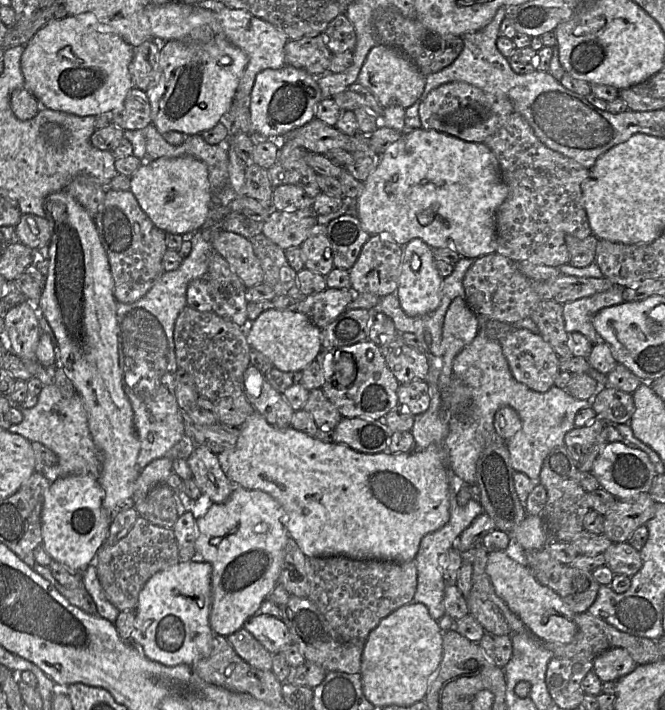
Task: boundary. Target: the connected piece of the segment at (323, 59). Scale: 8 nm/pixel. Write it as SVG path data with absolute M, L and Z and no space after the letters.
M324 34L289 40L285 46L286 64L319 75L329 69L333 54L325 44Z

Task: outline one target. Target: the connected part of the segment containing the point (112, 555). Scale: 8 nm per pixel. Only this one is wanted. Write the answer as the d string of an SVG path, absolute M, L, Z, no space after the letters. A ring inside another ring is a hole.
M140 516L130 531L111 546L103 546L93 564L110 602L119 611L135 611L141 589L155 573L180 561L178 545L172 528L155 525Z

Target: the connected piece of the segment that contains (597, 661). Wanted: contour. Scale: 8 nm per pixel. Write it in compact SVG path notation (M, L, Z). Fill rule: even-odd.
M613 648L600 654L593 660L592 671L604 682L616 682L631 673L637 663L623 648Z

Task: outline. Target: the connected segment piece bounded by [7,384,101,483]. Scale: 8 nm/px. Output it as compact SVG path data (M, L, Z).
M50 384L43 387L34 407L23 408L18 404L12 404L12 407L20 409L23 420L19 424L11 424L7 430L25 437L30 442L39 442L57 454L57 464L45 467L41 473L50 483L74 474L85 474L99 480L101 456L92 440L87 411L78 393L65 398L55 384Z

